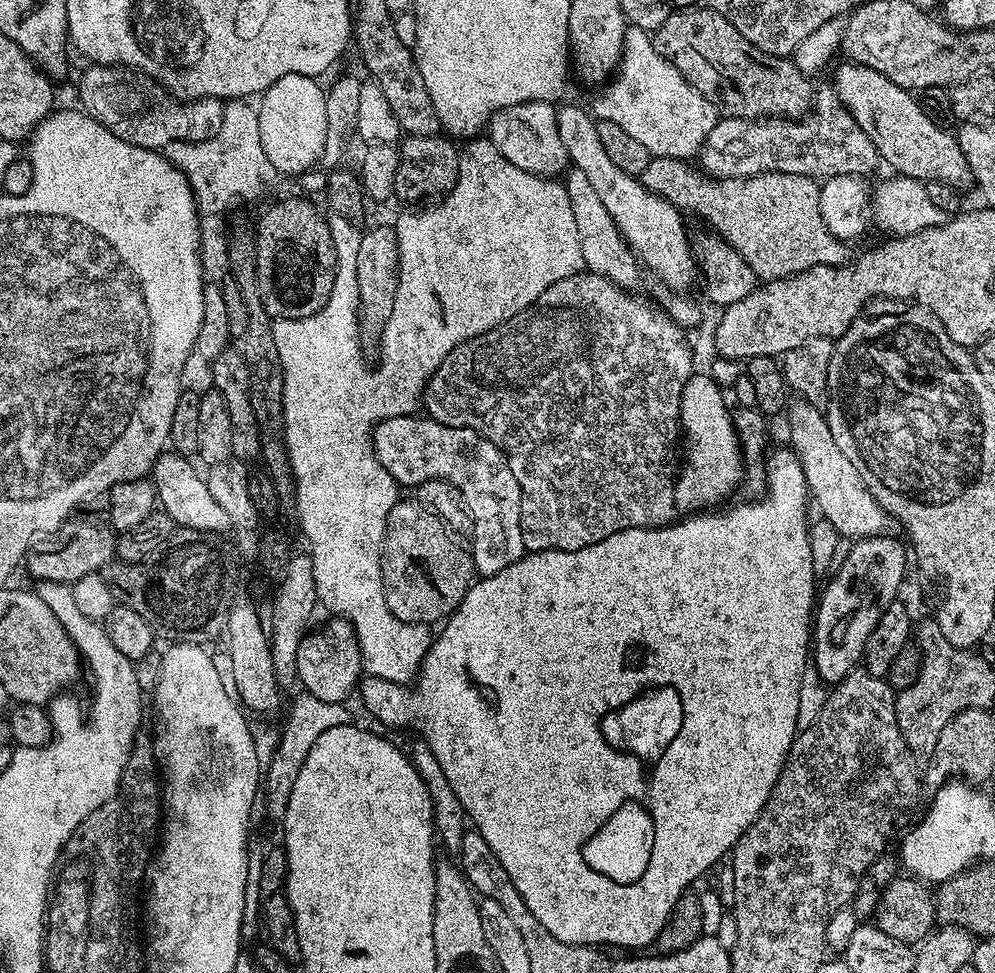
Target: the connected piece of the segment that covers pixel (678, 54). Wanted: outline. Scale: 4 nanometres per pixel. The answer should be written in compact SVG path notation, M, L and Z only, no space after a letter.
M682 8L670 14L666 22L657 28L652 44L674 67L721 113L742 116L750 120L761 118L784 118L799 120L809 115L814 104L813 81L798 70L798 66L787 56L772 56L758 50L749 40L742 38L738 30L726 17L709 8Z

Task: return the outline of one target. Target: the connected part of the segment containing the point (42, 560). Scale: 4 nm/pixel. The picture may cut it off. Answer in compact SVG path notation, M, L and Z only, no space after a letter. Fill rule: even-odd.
M79 518L65 520L58 530L39 537L29 546L22 564L33 576L33 581L50 580L73 585L78 578L86 578L86 574L99 572L116 556L117 533L104 524L91 524Z

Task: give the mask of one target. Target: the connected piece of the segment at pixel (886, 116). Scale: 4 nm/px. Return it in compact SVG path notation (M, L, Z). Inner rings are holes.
M851 62L837 63L834 87L846 110L866 130L866 138L874 142L881 161L892 167L893 173L914 178L921 182L937 180L953 186L969 183L970 173L966 154L962 154L960 143L948 128L940 128L922 110L919 99L909 89L898 86L870 70L868 66Z

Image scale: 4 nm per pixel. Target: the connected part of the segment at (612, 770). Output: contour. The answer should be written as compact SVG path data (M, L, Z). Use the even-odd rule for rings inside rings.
M784 446L776 453L774 452L766 460L766 489L768 488L768 493L765 494L761 504L736 504L733 508L726 509L725 512L701 510L680 518L684 520L677 519L671 524L665 524L662 528L627 528L621 532L610 534L610 538L602 538L602 542L591 544L588 548L579 548L573 552L557 548L545 552L528 552L518 562L506 566L506 570L498 570L498 574L477 579L473 583L468 593L462 598L462 602L456 607L455 612L443 621L442 627L439 629L441 632L438 632L433 639L432 647L429 648L411 686L391 684L377 676L361 679L358 685L358 697L360 696L361 702L364 703L365 710L378 723L385 724L388 728L413 728L420 735L417 737L422 743L430 746L434 758L438 758L438 766L442 766L442 774L446 774L446 782L450 782L458 802L462 802L465 817L470 821L471 827L478 834L482 834L482 838L486 838L486 843L490 845L490 850L494 850L494 854L498 854L498 862L502 862L502 870L506 870L506 874L510 874L510 882L514 882L514 890L518 890L518 894L522 894L522 902L526 902L530 914L534 914L534 918L538 918L538 922L542 922L542 926L546 926L546 930L550 930L550 934L554 934L554 938L558 938L558 942L589 946L613 944L616 948L632 948L628 950L647 949L644 947L647 944L649 947L662 930L662 926L666 926L674 902L678 902L681 894L695 885L692 883L703 872L708 872L713 867L712 872L731 853L738 838L742 838L744 831L760 816L760 811L766 806L766 802L778 782L780 771L784 769L784 763L788 760L788 751L792 743L796 741L798 731L796 723L798 722L799 690L803 684L803 672L806 667L804 659L807 656L809 659L810 645L814 640L814 609L818 604L818 586L816 590L818 577L814 570L814 562L810 558L810 538L808 537L810 497L806 486L806 474L802 474L802 466L791 447ZM620 806L626 806L624 816L628 816L628 810L630 810L630 822L624 822L624 816L618 818L618 814L612 812L612 808L618 810Z

